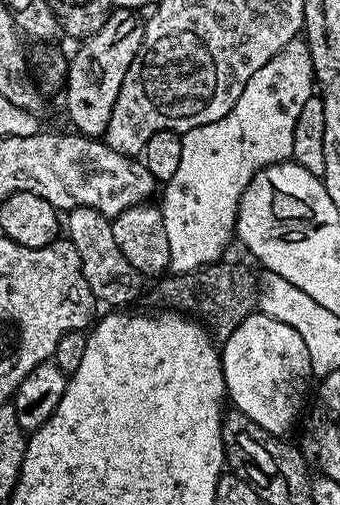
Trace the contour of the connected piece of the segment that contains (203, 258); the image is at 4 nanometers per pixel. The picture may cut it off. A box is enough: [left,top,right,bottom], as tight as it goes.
[161,37,316,274]

